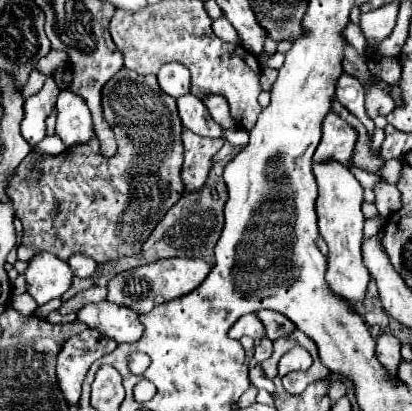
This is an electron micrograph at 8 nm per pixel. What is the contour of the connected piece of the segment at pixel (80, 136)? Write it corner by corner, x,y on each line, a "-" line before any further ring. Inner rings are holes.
63,90
57,98
57,124
55,134
65,142
67,148
75,144
85,144
93,138
91,112
85,106
85,100
77,94

